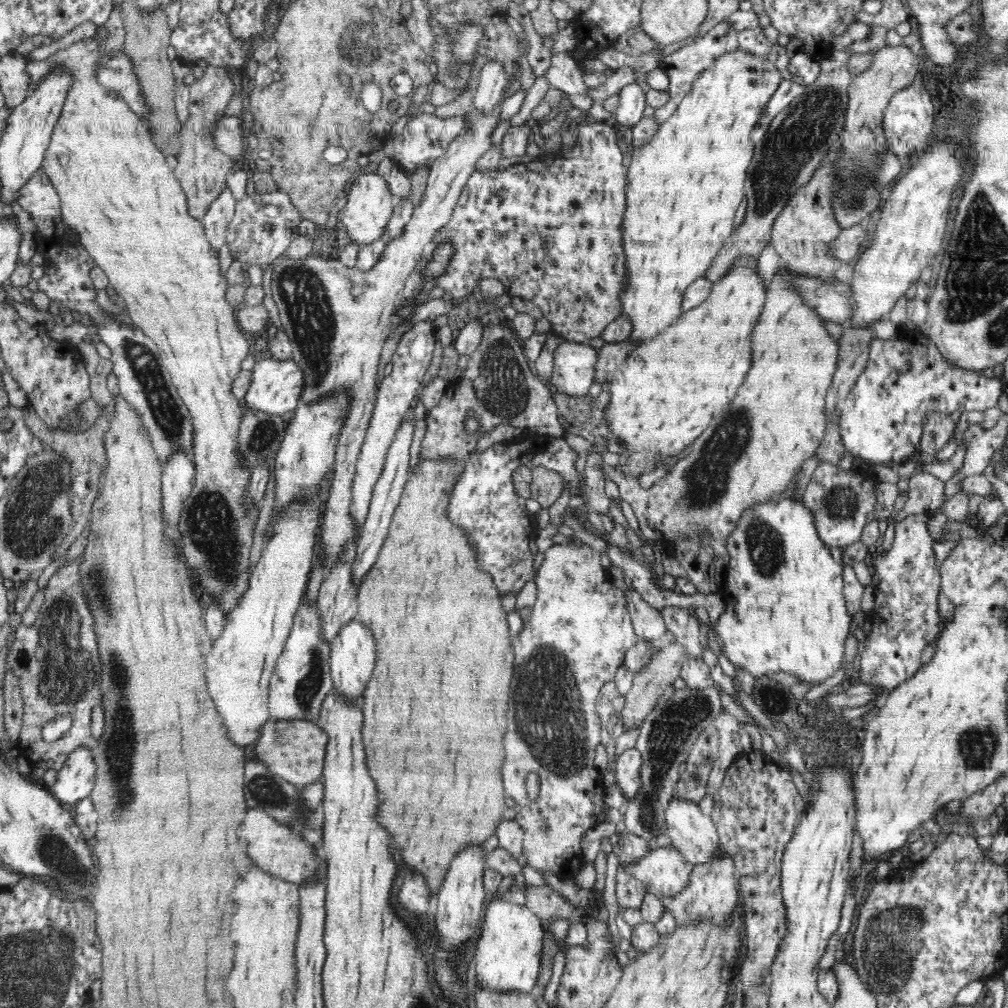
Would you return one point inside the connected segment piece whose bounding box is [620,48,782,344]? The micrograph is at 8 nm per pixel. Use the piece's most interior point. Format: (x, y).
(684, 187)

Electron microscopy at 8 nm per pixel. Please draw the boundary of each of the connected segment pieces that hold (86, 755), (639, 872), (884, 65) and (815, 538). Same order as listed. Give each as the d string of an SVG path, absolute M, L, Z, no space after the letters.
M81 747L68 754L57 771L56 782L49 789L58 802L72 809L94 790L96 771L91 748Z
M670 845L648 851L639 861L628 863L623 871L643 882L653 895L674 896L689 883L692 869L680 851Z
M903 43L900 46L885 45L874 53L870 68L853 77L849 84L849 100L844 115L845 126L838 138L836 145L839 148L838 158L834 162L838 186L836 190L832 190L832 209L840 228L856 223L866 226L870 214L880 206L880 199L884 196L883 188L875 188L873 176L879 163L879 156L888 151L882 127L883 112L894 94L914 82L918 65L918 56Z
M794 476L794 485L786 488L781 501L756 504L742 511L738 526L724 546L730 555L720 592L726 606L718 622L713 622L713 628L723 640L723 654L754 678L782 670L795 674L798 682L810 682L814 686L828 680L842 667L851 616L843 594L843 567L820 539L812 511L802 501L795 501L796 483Z

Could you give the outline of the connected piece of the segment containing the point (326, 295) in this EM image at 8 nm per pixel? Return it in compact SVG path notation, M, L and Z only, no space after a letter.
M502 96L502 100L500 100L500 103L498 103L493 108L494 110L492 110L492 112L490 112L490 114L483 114L482 112L479 112L478 110L476 110L476 108L473 108L473 107L471 107L471 109L465 114L466 115L466 130L464 130L464 134L458 134L458 136L456 136L456 138L449 144L449 147L446 149L446 152L442 156L439 156L431 164L430 170L429 170L429 177L427 179L427 186L426 186L425 192L424 192L424 194L420 200L420 204L418 204L418 206L415 206L413 208L412 216L410 217L410 220L406 223L406 226L404 226L404 232L402 232L402 234L399 237L393 237L392 239L390 239L387 242L387 245L385 246L385 249L383 250L383 253L382 253L382 258L380 258L380 260L378 260L378 262L376 262L376 266L374 266L374 268L372 268L368 271L360 271L357 267L347 268L346 266L344 266L344 264L339 259L327 260L326 258L322 258L322 256L320 256L318 254L314 254L311 252L308 256L306 256L306 258L304 258L304 260L284 259L284 260L282 260L282 262L280 262L280 264L278 264L278 266L276 266L276 268L273 269L273 272L271 275L271 282L270 282L270 288L272 290L272 298L273 298L274 302L277 304L277 307L279 310L280 321L282 321L282 329L284 329L284 333L286 333L286 335L288 335L288 339L290 339L290 344L293 346L293 359L294 359L294 361L296 361L296 363L298 363L298 367L300 367L300 369L302 369L302 373L304 373L304 386L302 386L302 394L300 394L300 398L298 398L298 402L302 401L302 403L309 403L309 402L315 401L316 399L321 399L322 397L325 397L327 394L333 393L334 391L340 391L340 393L346 393L346 395L348 395L348 399L350 399L350 402L348 402L348 410L346 410L346 416L344 416L344 426L342 426L342 430L340 430L340 436L338 438L337 447L335 450L334 479L332 480L332 486L330 486L330 488L329 488L330 494L328 494L328 500L326 500L326 508L324 508L324 511L323 511L324 512L324 518L322 518L322 526L320 528L320 529L322 529L322 532L320 532L320 537L322 539L322 543L320 544L319 553L322 551L322 549L325 549L325 552L327 552L325 554L326 568L324 570L324 576L333 567L333 564L337 561L338 553L341 553L343 551L343 548L348 543L352 542L352 538L356 538L356 536L359 536L358 531L356 531L356 523L354 523L354 519L352 519L352 517L350 517L350 506L352 506L352 486L354 486L354 476L356 476L356 462L358 462L358 456L360 456L360 449L361 449L362 443L364 442L366 429L368 428L370 418L372 418L372 413L373 413L374 405L376 402L377 388L378 388L378 386L376 386L376 373L378 372L378 360L380 358L380 352L382 352L382 346L384 346L384 341L386 340L386 338L388 338L388 335L390 334L390 330L392 330L392 325L393 325L392 314L395 312L396 304L398 304L399 296L401 294L401 291L404 288L406 278L408 278L408 276L410 274L412 274L412 272L415 270L415 267L417 266L418 262L421 260L422 252L425 252L428 249L431 241L434 239L436 232L438 232L438 230L440 230L440 228L442 228L442 227L446 226L446 224L448 224L448 221L450 220L450 218L452 216L452 212L454 210L454 207L456 206L456 204L458 204L458 200L461 198L463 189L466 187L467 180L470 178L470 175L474 171L476 171L476 160L478 160L478 158L480 158L483 154L486 154L488 152L488 150L490 150L490 147L491 147L490 137L493 136L493 133L495 132L495 129L497 128L497 125L499 124L500 114L502 112L502 108L500 106L501 106L501 102L503 101L503 99L504 98Z

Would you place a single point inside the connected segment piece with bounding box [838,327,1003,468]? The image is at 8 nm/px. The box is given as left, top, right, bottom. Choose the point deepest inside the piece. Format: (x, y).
(906, 376)

